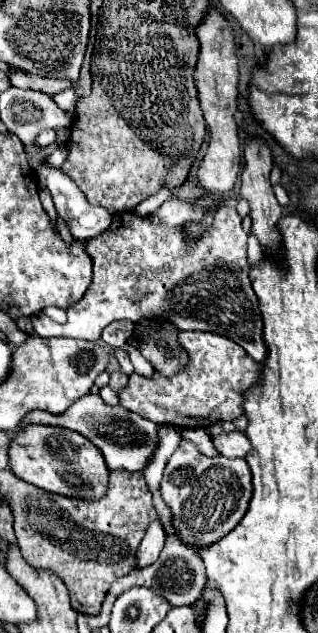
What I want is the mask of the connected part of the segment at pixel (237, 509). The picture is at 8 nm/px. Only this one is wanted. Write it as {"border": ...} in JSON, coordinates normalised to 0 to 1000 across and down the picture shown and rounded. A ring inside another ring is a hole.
{"border":[[[569,694],[519,735],[506,782],[544,807],[569,855],[588,861],[657,861],[714,845],[777,810],[796,782],[789,744],[770,725],[657,725],[601,697]]]}

